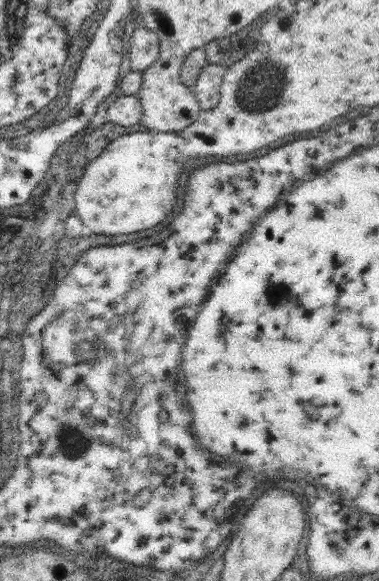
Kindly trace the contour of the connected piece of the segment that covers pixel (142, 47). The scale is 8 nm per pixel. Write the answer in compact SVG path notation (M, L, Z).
M135 26L133 36L129 38L129 66L131 72L143 72L151 64L157 62L159 58L159 38L155 32Z

